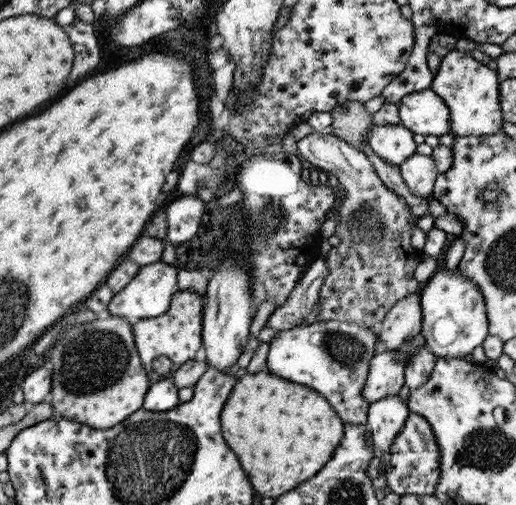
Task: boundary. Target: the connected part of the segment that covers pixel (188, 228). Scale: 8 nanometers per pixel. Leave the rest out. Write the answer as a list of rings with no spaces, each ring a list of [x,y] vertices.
[[[182,195],[165,206],[168,206],[166,240],[175,246],[190,240],[200,228],[204,201],[198,200],[196,195]]]

